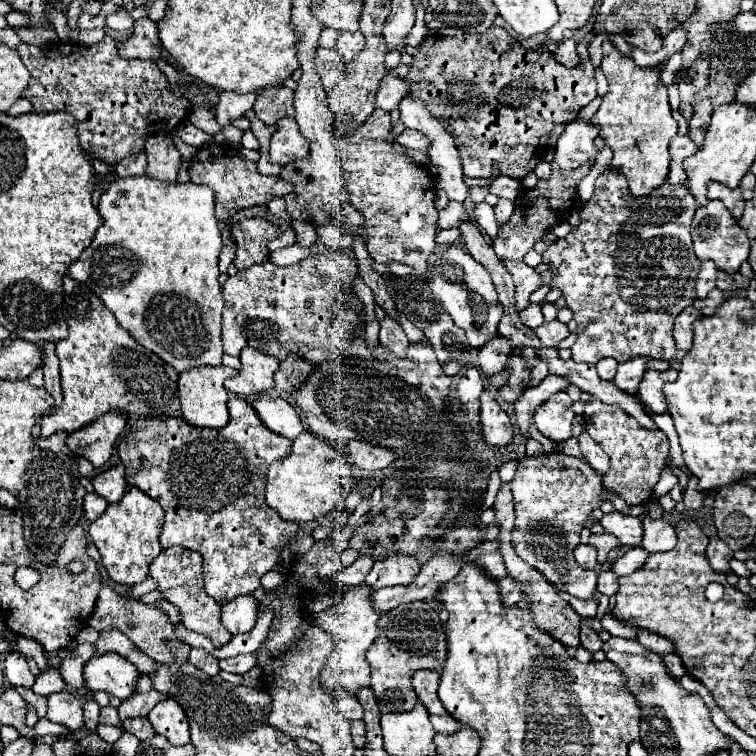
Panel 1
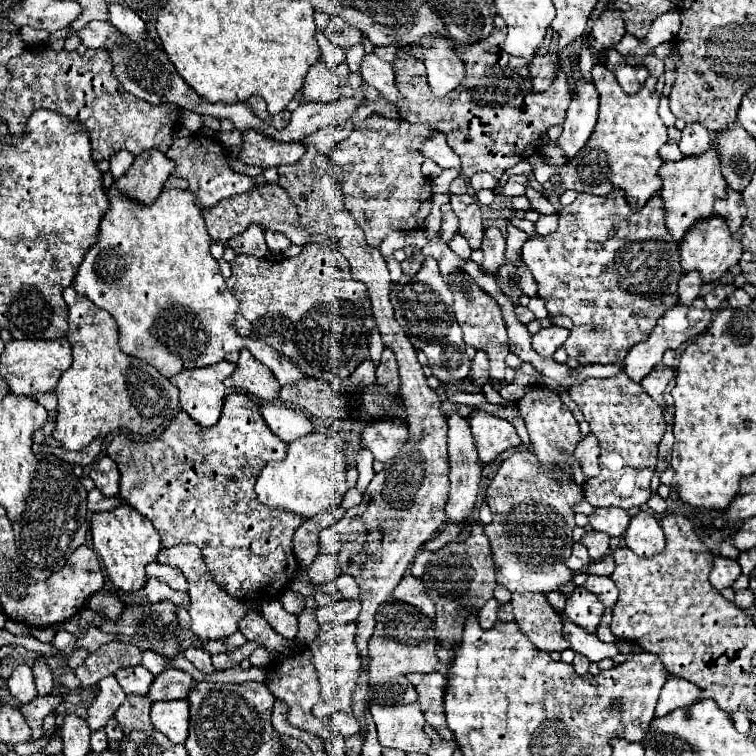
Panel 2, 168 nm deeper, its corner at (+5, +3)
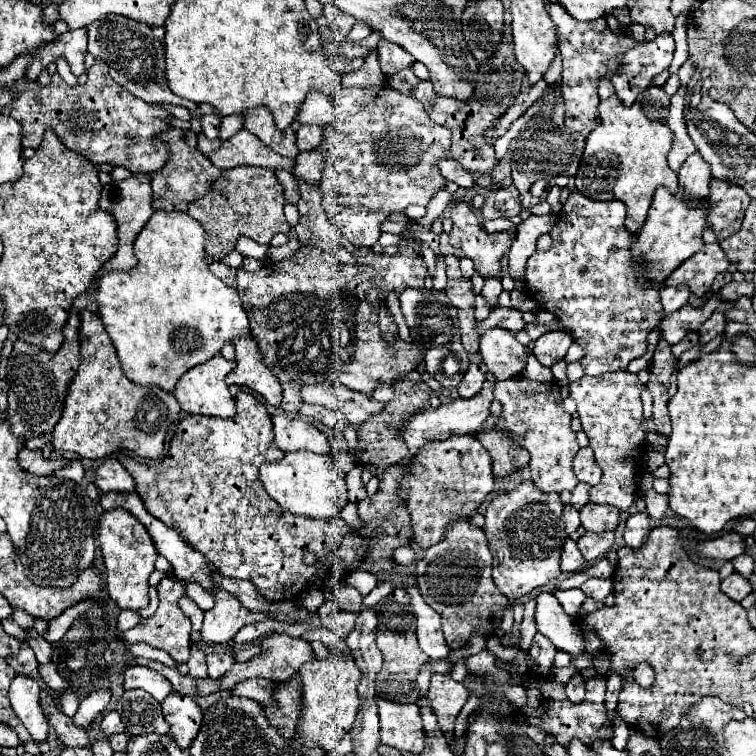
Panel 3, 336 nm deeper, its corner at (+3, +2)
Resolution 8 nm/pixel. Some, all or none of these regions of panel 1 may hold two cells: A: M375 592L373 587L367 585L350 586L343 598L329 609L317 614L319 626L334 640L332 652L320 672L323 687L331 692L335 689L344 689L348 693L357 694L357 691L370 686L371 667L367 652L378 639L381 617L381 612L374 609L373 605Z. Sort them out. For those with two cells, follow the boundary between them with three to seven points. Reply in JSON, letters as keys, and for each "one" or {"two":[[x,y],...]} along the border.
{"A":"one"}

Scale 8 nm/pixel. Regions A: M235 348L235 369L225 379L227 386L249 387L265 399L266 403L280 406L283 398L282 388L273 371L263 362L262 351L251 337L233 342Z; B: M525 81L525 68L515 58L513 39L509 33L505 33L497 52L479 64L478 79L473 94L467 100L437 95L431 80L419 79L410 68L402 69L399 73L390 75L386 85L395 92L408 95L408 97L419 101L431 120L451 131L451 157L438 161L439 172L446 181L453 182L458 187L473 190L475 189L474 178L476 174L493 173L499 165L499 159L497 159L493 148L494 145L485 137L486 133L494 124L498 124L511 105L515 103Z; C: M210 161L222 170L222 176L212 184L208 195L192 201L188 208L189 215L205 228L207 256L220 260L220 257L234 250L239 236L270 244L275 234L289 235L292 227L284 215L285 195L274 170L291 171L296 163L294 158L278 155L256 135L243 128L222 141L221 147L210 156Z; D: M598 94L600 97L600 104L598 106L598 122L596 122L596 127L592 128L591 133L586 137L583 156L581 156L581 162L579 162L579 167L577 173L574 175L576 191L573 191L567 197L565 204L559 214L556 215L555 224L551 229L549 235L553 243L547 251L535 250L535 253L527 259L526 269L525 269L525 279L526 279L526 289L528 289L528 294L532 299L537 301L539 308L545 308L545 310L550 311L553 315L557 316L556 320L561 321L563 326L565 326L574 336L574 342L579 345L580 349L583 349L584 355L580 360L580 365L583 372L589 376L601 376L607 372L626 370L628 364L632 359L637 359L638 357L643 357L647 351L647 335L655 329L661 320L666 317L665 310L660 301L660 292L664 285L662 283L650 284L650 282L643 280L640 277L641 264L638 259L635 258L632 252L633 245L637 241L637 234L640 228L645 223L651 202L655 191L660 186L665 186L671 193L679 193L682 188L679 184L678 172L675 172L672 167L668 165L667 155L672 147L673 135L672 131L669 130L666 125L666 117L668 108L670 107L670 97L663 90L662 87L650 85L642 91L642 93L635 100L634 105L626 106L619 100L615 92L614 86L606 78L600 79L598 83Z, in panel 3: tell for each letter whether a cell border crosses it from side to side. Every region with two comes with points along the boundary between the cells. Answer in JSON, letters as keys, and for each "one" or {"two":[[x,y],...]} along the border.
{"A":"one","B":{"two":[[451,157],[463,167],[474,175]]},"C":{"two":[[222,170],[244,165],[260,166],[273,170]]},"D":{"two":[[576,190],[597,200],[620,200],[625,205],[624,226],[630,232],[636,234]]}}

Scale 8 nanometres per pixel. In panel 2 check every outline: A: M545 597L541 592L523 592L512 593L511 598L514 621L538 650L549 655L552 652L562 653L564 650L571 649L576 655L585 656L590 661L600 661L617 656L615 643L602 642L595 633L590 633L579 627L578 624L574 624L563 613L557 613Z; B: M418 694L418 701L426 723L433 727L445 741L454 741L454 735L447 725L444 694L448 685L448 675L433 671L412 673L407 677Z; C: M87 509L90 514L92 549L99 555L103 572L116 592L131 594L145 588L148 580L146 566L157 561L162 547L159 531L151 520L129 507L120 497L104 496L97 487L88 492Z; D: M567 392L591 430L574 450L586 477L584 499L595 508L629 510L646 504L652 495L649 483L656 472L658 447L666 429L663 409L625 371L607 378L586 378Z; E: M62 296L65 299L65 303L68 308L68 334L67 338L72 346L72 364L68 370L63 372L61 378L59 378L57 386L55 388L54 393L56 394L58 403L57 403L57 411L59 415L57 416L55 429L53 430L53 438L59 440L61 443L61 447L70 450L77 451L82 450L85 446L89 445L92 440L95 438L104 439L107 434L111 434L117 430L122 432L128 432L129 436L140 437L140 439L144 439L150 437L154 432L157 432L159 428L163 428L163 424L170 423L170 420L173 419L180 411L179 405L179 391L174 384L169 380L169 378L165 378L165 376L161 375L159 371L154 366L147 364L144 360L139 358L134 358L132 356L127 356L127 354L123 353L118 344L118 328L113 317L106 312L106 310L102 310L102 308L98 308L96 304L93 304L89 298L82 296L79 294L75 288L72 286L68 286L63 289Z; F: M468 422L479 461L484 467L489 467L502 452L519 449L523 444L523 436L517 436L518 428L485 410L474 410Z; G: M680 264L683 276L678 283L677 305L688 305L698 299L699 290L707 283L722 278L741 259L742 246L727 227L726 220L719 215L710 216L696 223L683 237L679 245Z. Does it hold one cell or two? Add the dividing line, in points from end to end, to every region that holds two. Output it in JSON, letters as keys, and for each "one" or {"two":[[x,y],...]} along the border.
{"A":{"two":[[560,613],[561,632],[569,643],[570,648]]},"B":"one","C":{"two":[[122,503],[110,510],[96,511],[90,514]]},"D":{"two":[[590,434],[595,438],[600,450],[600,469],[596,475],[586,479]]},"E":"one","F":"one","G":{"two":[[683,273],[694,270],[704,282]]}}

